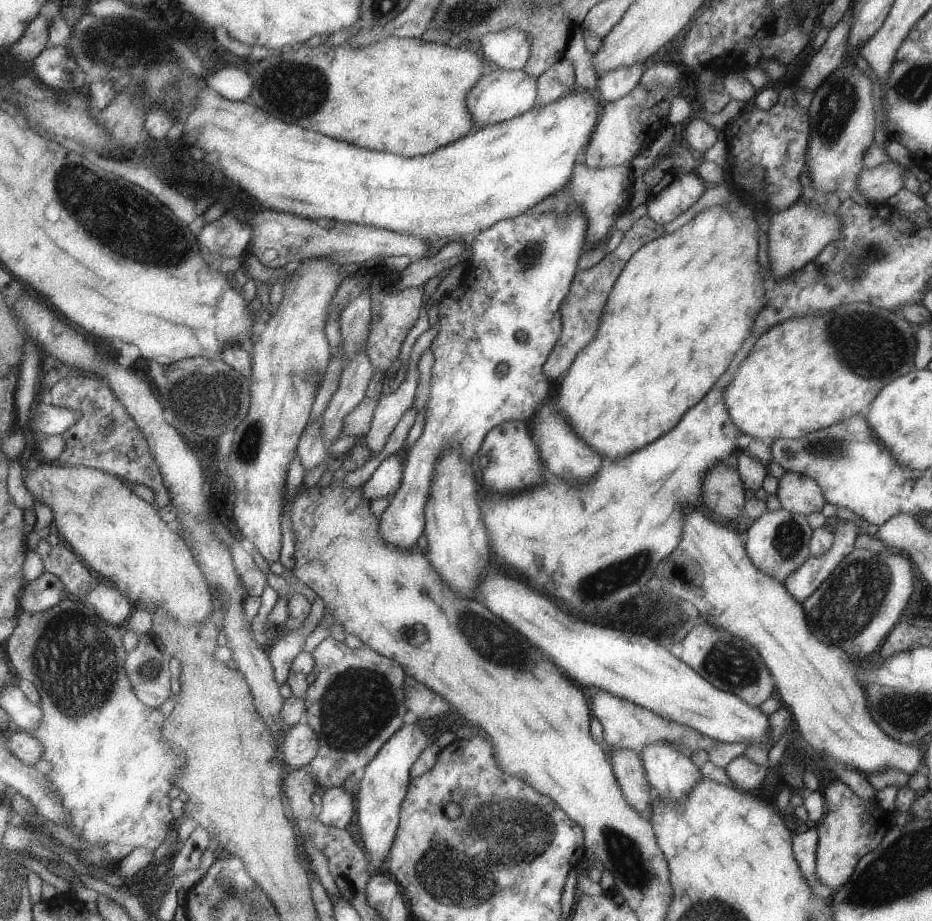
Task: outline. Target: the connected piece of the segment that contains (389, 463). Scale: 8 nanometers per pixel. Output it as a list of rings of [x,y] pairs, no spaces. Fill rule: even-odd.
[[[393,454],[376,468],[362,488],[369,500],[398,494],[406,468],[405,457],[402,454]]]

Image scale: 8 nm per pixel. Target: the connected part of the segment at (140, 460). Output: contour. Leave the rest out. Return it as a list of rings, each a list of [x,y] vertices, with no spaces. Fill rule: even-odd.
[[[69,376],[55,383],[47,392],[50,405],[81,412],[77,424],[73,424],[62,436],[67,442],[65,452],[55,464],[85,466],[103,470],[129,484],[138,483],[149,487],[156,496],[152,505],[157,509],[172,503],[170,491],[165,486],[163,474],[151,452],[149,442],[139,424],[120,402],[115,392],[99,377]]]

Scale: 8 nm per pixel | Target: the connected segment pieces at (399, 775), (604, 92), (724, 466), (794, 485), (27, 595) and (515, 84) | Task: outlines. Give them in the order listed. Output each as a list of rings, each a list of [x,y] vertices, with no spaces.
[[[419,721],[406,725],[379,752],[378,756],[373,758],[370,764],[367,764],[363,771],[363,777],[356,782],[357,806],[357,825],[367,846],[367,854],[370,860],[379,868],[382,862],[387,864],[391,848],[395,844],[397,832],[401,822],[401,810],[403,802],[410,790],[413,766],[419,760],[419,756],[427,751],[429,744],[433,741],[425,734]]]
[[[643,60],[631,66],[619,66],[598,76],[597,95],[603,103],[615,102],[635,88],[643,74]]]
[[[717,462],[701,480],[701,502],[713,514],[725,520],[733,520],[741,514],[748,493],[733,464]]]
[[[785,472],[778,481],[776,497],[781,509],[787,512],[809,514],[820,512],[826,503],[818,484],[801,474]]]
[[[44,571],[37,580],[27,584],[23,592],[21,607],[29,613],[51,610],[64,600],[67,591],[67,586],[57,576]]]
[[[499,68],[481,76],[480,82],[468,92],[465,105],[476,118],[475,129],[481,129],[483,126],[504,122],[524,114],[534,106],[536,96],[537,78],[529,76],[523,70],[505,71]]]

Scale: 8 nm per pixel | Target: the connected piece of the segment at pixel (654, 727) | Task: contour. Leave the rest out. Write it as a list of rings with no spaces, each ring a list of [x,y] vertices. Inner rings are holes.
[[[595,688],[588,689],[587,693],[588,707],[592,717],[595,717],[601,727],[603,727],[603,751],[608,754],[615,748],[627,748],[633,750],[637,754],[641,753],[641,748],[649,742],[657,742],[657,740],[665,740],[670,744],[675,744],[678,748],[687,747],[693,750],[709,750],[713,748],[717,742],[699,734],[699,732],[685,728],[679,724],[669,722],[638,706],[629,703],[626,699],[618,698],[605,690],[598,690]]]

